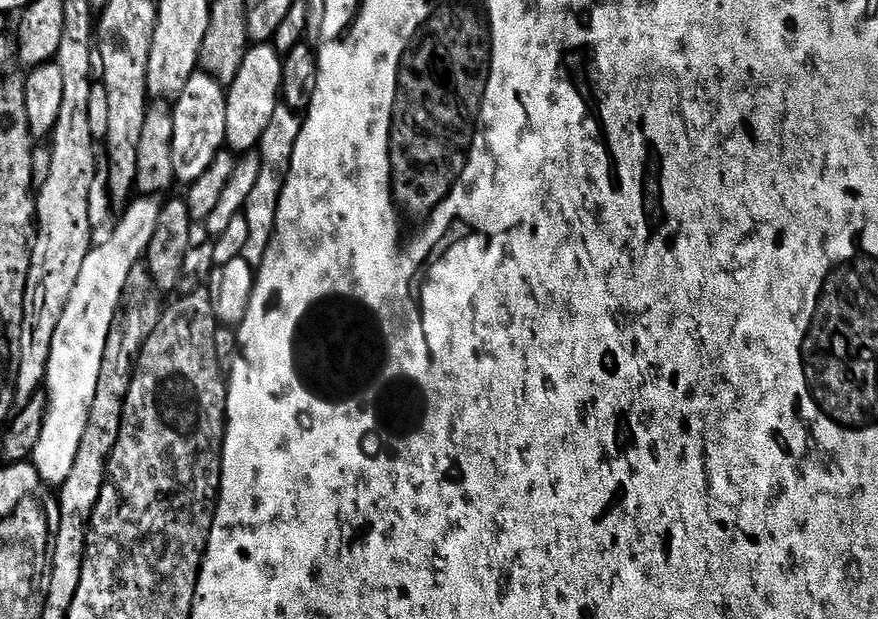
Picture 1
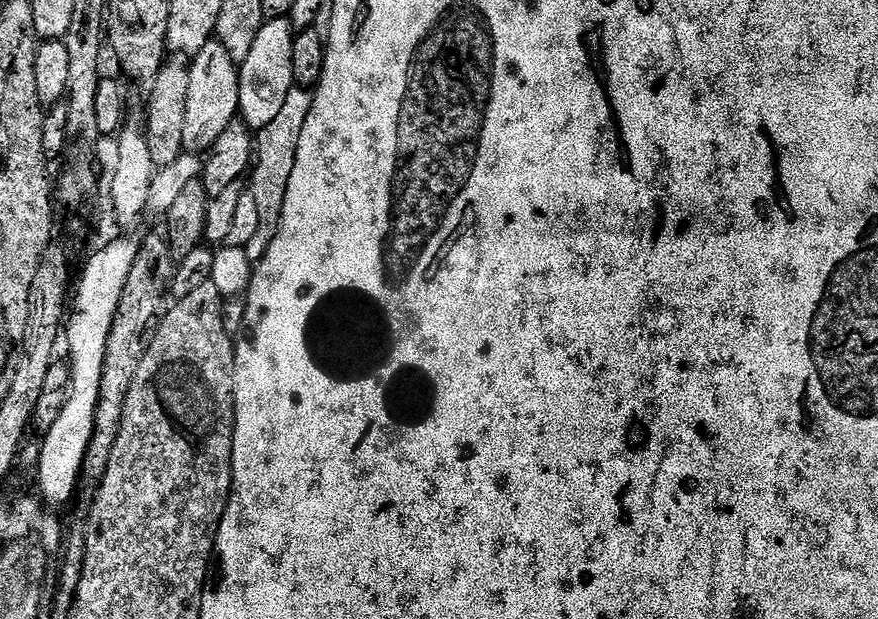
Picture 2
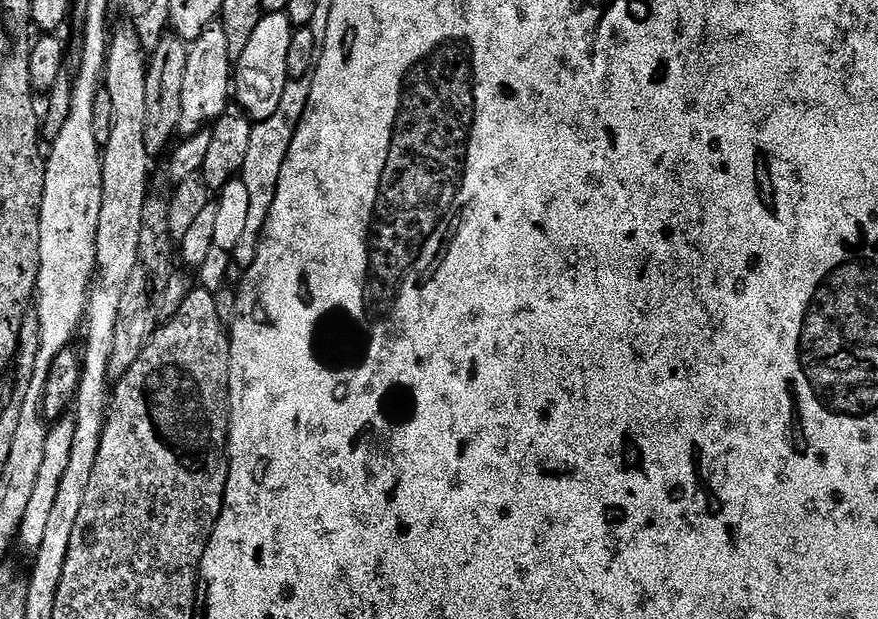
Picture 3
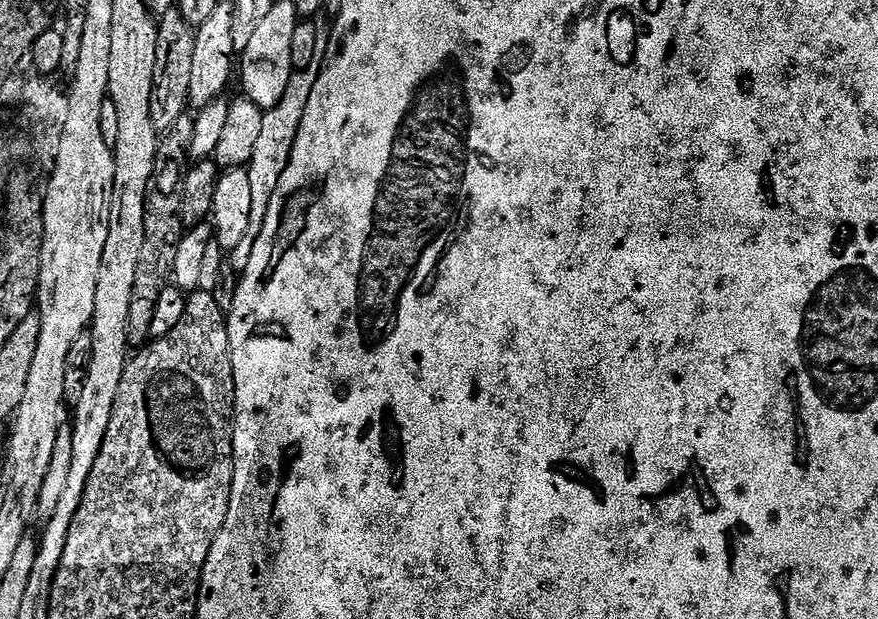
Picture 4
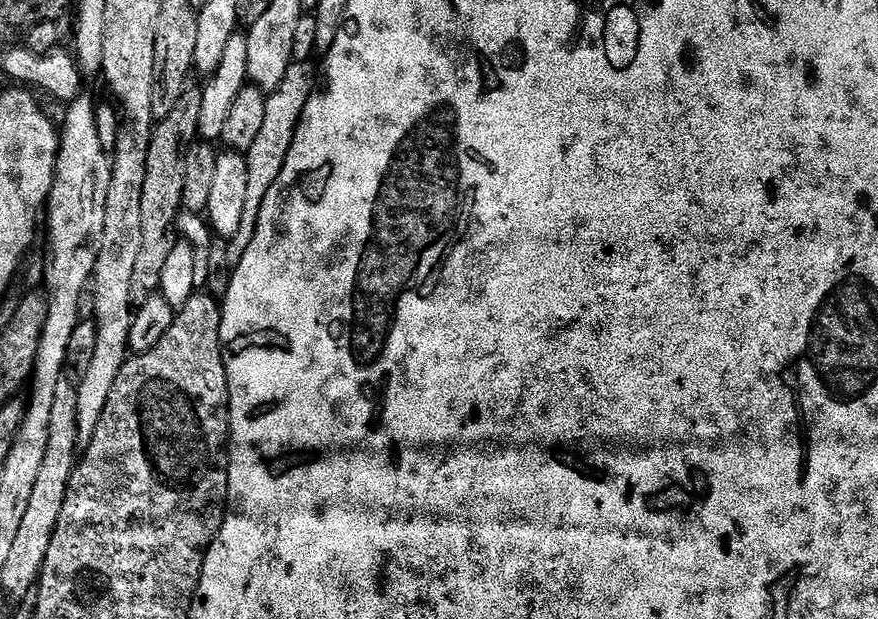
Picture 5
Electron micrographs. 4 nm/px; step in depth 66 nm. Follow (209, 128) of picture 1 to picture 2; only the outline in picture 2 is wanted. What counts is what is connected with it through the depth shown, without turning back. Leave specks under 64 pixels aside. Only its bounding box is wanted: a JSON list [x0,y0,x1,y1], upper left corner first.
[180,42,240,154]

